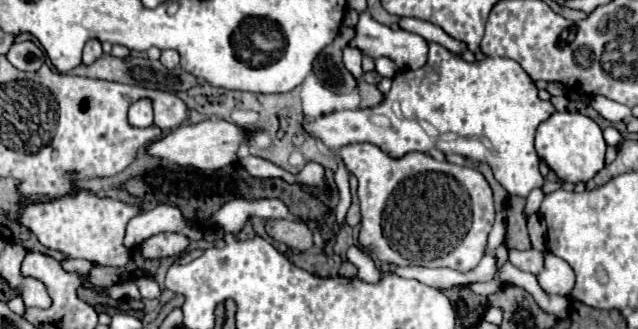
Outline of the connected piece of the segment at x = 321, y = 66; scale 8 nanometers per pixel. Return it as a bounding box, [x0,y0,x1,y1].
[314,27,356,93]

